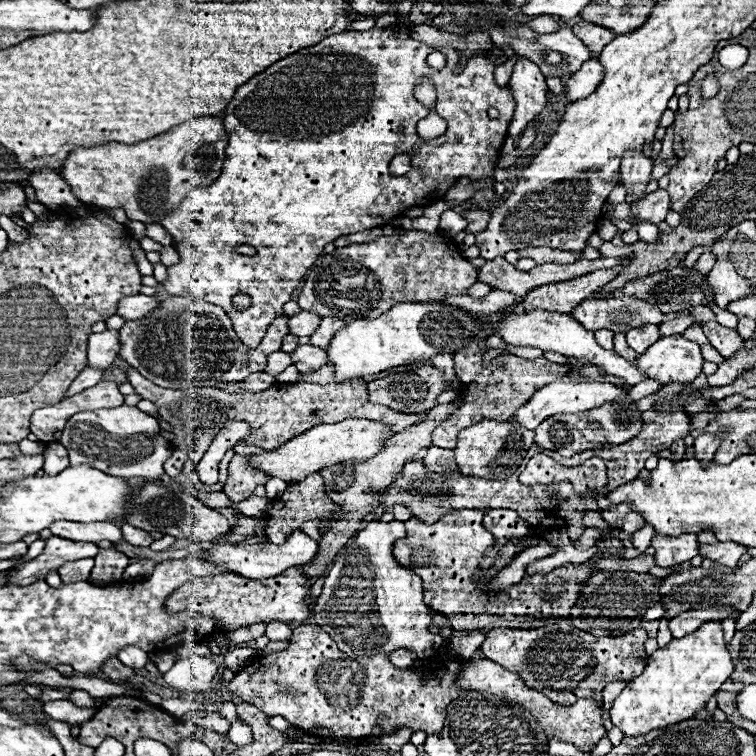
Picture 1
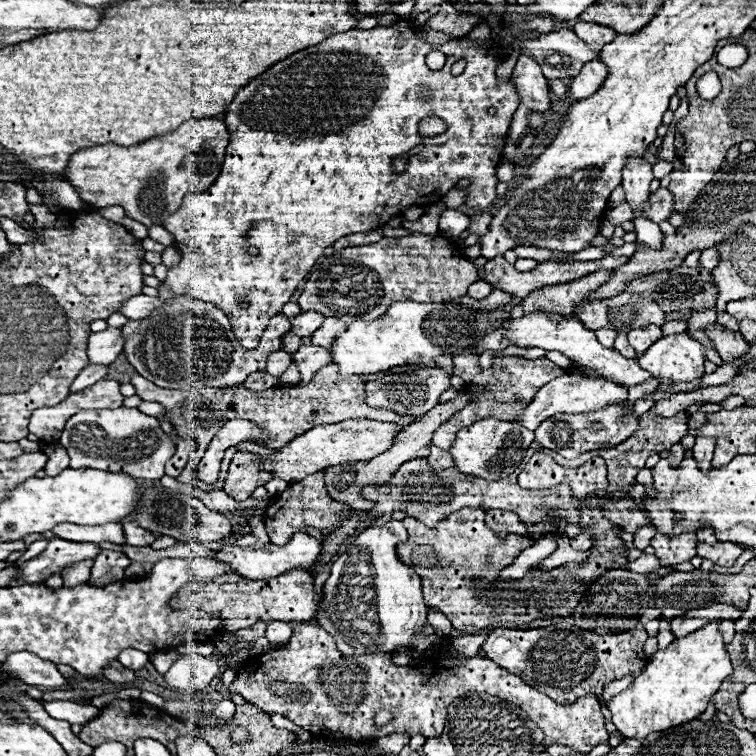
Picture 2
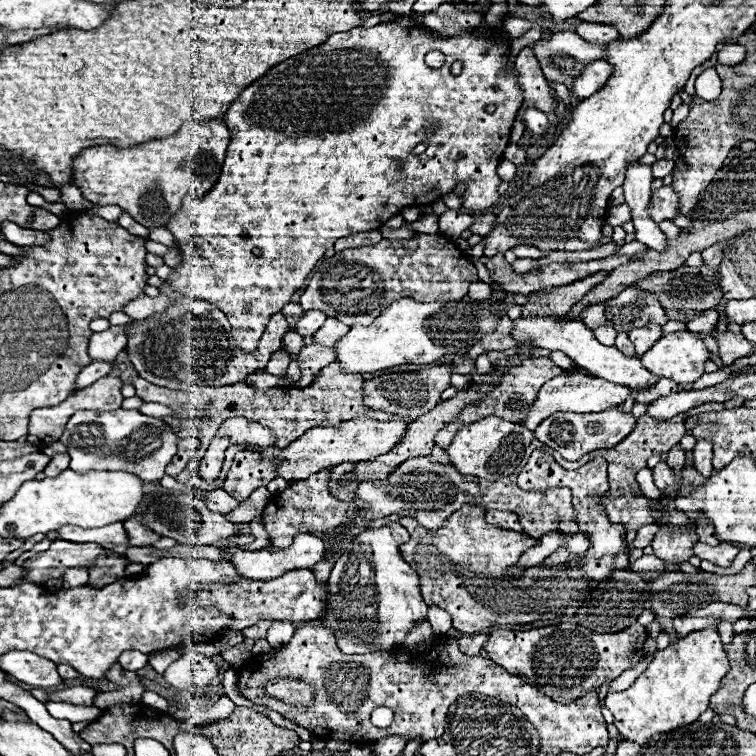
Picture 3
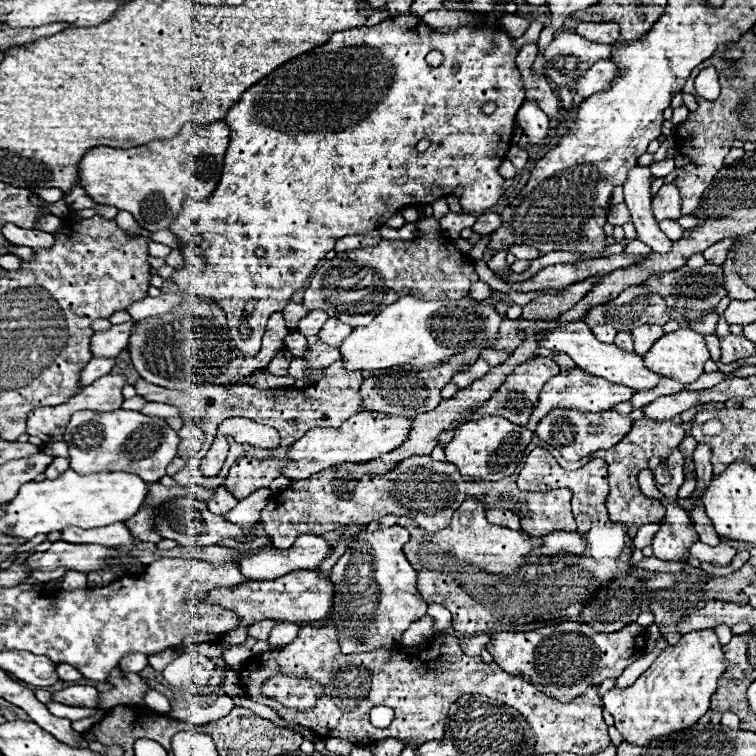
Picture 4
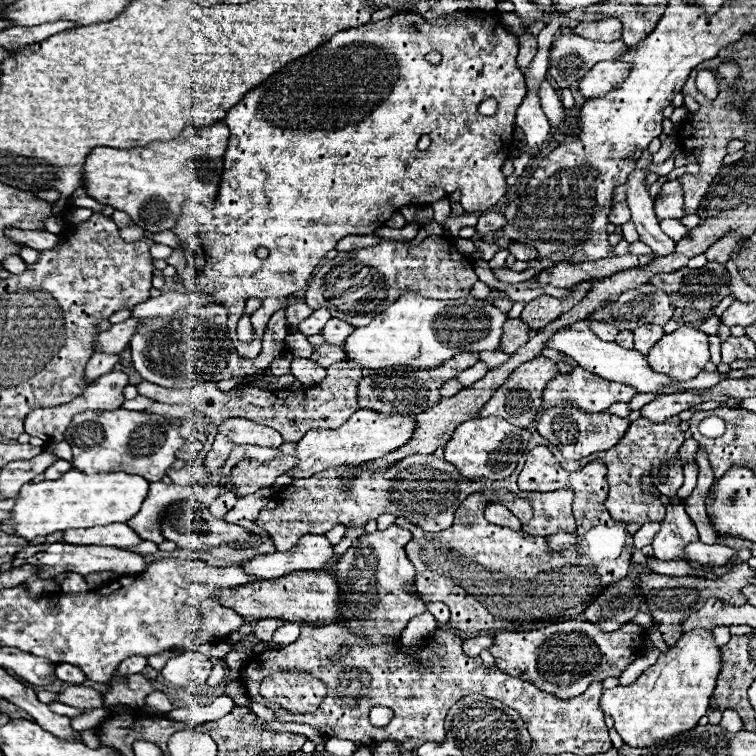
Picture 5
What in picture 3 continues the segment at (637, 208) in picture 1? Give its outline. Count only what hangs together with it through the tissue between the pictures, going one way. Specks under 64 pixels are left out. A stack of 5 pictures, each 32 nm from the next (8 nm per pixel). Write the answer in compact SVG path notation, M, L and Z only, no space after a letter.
M662 186L660 190L656 190L652 194L650 216L656 222L668 220L668 218L676 218L678 214L680 214L678 212L678 196L676 196L676 192L674 192L672 186Z

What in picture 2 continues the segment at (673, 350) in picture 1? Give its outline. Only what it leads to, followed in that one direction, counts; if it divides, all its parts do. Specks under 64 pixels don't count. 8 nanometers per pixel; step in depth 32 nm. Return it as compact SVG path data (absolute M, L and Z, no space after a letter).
M688 332L662 336L656 340L638 362L654 378L670 382L692 382L704 374L704 346L690 338Z

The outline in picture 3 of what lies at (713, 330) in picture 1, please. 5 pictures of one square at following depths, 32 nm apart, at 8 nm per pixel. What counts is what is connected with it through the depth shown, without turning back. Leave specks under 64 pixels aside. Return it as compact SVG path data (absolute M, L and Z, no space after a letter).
M714 330L712 336L718 340L720 358L722 358L724 364L732 364L732 362L736 362L738 358L752 356L752 352L754 352L754 344L748 342L748 340L744 340L742 334L732 334L732 332L718 334L718 332Z

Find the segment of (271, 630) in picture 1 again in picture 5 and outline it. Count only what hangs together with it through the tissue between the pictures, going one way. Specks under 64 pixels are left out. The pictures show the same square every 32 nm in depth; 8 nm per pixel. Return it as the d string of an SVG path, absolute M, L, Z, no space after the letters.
M286 622L284 626L280 626L280 628L274 632L272 646L286 646L286 644L290 644L292 640L296 640L298 634L300 634L300 624Z

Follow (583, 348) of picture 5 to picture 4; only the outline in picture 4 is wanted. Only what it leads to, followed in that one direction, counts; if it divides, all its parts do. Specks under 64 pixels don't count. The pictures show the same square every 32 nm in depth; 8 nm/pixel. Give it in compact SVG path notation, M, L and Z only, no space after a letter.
M572 322L572 324L564 324L564 326L558 326L554 328L550 334L544 336L544 340L540 342L542 348L550 348L550 350L558 350L558 352L564 352L568 356L572 356L572 360L576 362L576 366L580 366L582 370L588 370L590 374L594 376L600 376L600 378L606 378L614 384L624 384L624 386L630 386L634 388L636 392L642 392L642 390L652 390L658 386L658 382L664 378L664 376L656 376L656 372L648 370L644 366L644 358L636 352L626 352L622 348L618 348L616 344L604 344L600 340L596 340L596 336L592 334L592 330L588 328L586 322Z

